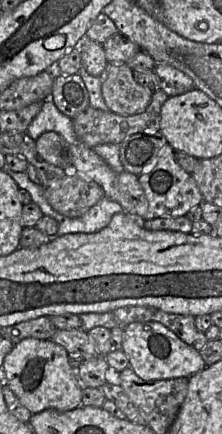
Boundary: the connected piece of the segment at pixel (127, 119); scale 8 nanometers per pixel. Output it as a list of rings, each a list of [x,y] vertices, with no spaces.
[[[157,90],[152,94],[151,101],[145,111],[130,116],[121,116],[110,110],[102,111],[88,106],[72,119],[74,131],[78,139],[89,148],[106,143],[120,145],[126,138],[135,133],[144,132],[151,134],[157,132],[160,129],[161,107],[167,98],[168,95],[162,90]]]

